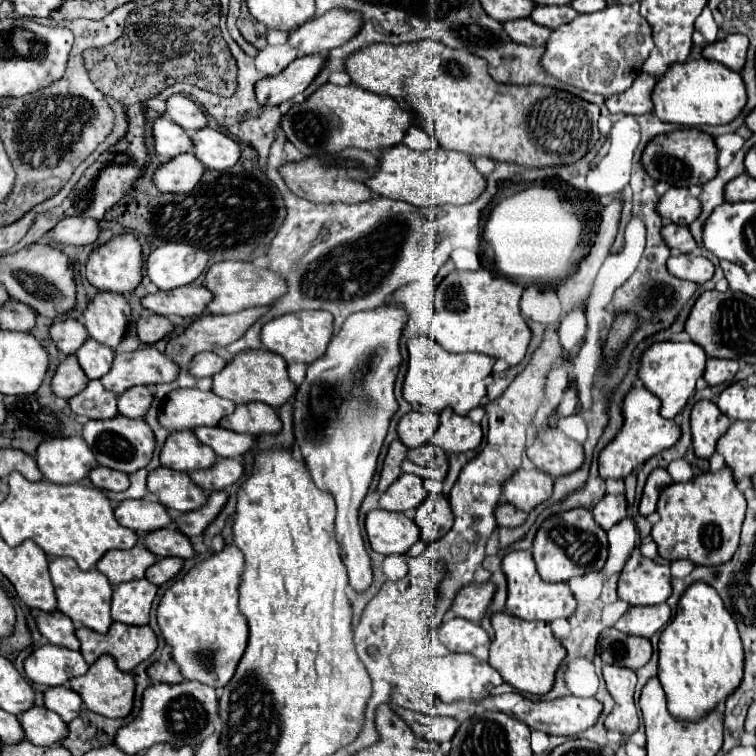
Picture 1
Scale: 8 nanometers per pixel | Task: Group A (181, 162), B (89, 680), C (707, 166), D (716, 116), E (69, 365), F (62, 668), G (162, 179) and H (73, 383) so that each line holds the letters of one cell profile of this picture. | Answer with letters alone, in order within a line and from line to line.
A G
B
C
D
E H
F

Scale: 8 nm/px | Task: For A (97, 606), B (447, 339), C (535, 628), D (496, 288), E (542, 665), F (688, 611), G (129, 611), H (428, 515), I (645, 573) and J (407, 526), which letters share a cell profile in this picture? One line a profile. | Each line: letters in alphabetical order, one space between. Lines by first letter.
A
B D
C E
F
G
H
I
J

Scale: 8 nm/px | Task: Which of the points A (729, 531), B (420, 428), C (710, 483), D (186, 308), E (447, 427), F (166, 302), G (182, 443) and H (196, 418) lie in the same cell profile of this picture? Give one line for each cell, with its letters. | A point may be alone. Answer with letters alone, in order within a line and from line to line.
A C
B
D F
E
G
H

